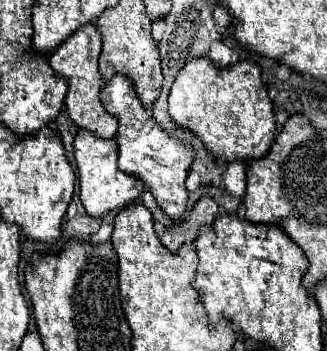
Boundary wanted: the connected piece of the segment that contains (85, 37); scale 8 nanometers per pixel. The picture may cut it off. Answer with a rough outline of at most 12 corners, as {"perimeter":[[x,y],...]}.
{"perimeter":[[95,24],[71,34],[49,58],[69,92],[67,114],[79,130],[117,136],[99,100]]}

